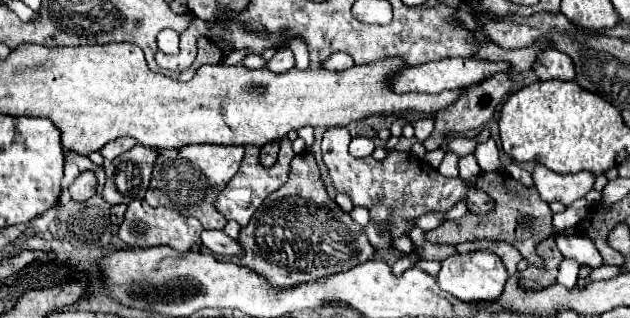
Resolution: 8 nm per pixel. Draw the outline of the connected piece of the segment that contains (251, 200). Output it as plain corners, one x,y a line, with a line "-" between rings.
286,137
280,143
280,153
278,153
278,161
272,167
262,167
258,161
259,149
254,145
245,146
245,155
240,165
240,171
230,179
230,183
226,185
226,189
220,193
218,201
216,201
216,209
226,217
226,219
234,219
238,221
242,227
246,227
246,223
250,221
250,217
254,215
254,211
260,207
260,203
272,193
276,191
280,185
286,183
288,179
288,171
290,171
290,161
294,159
294,149
292,149
292,141

